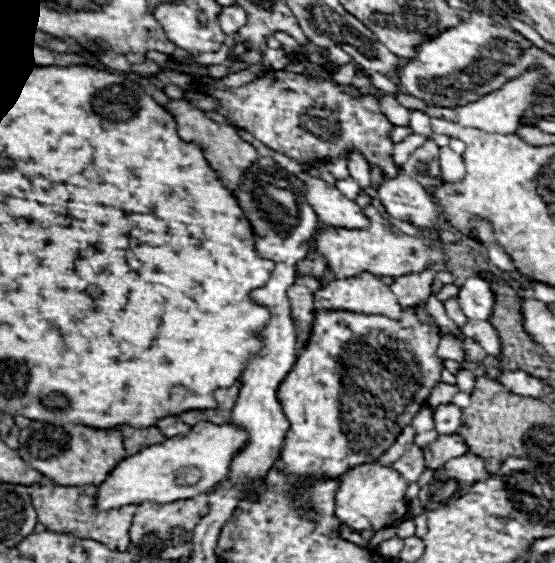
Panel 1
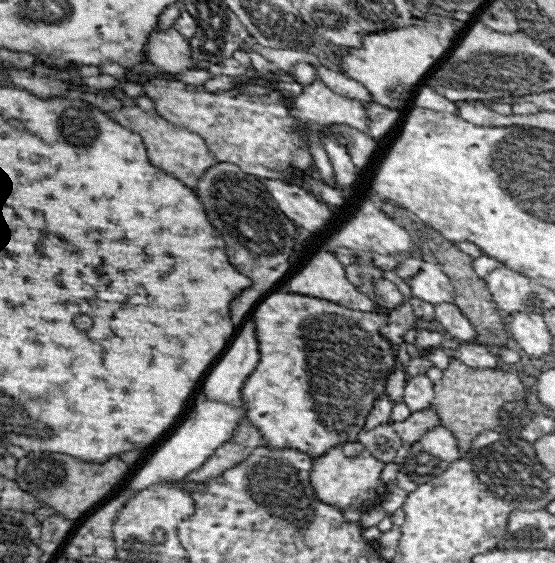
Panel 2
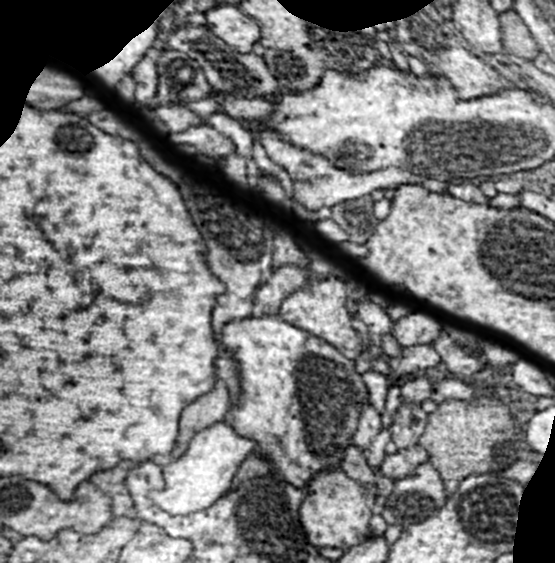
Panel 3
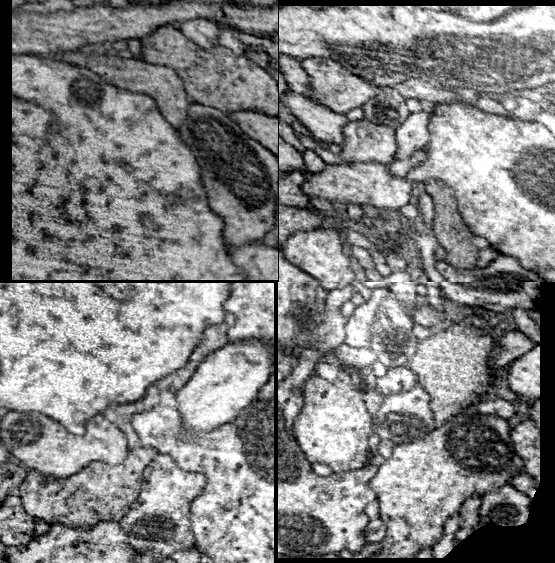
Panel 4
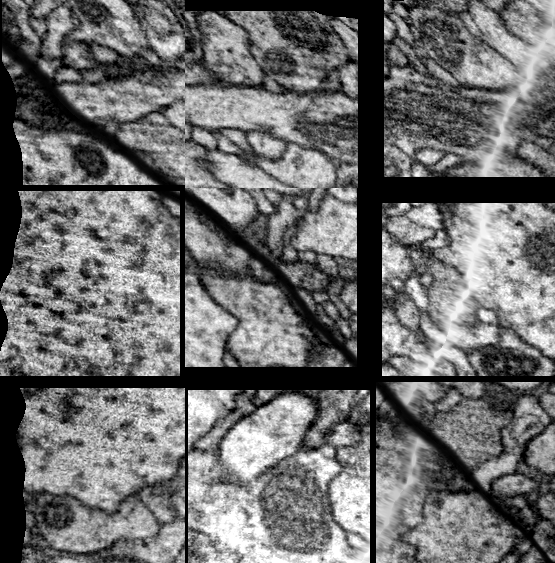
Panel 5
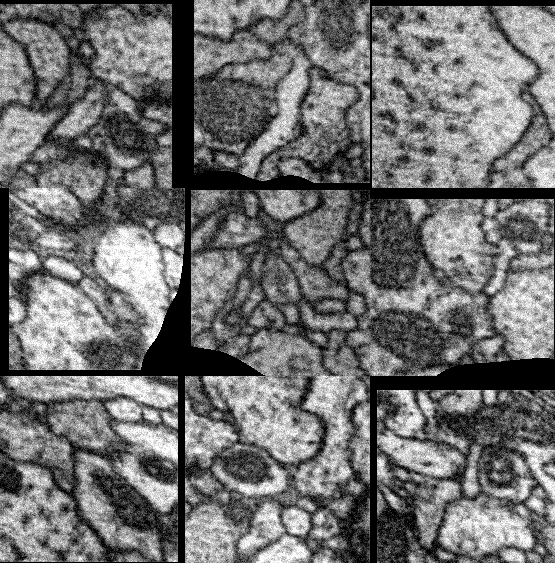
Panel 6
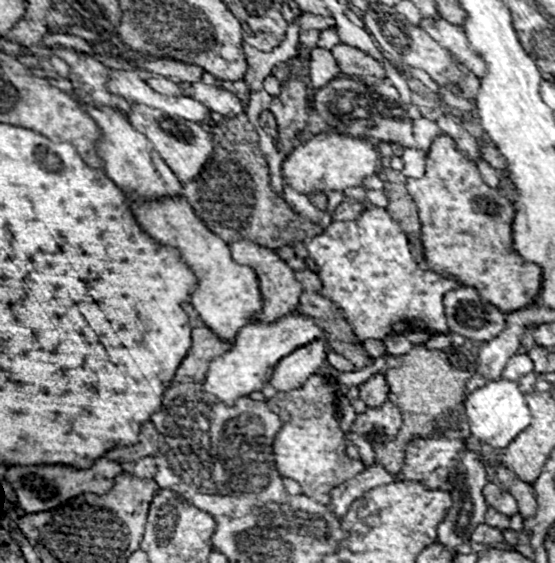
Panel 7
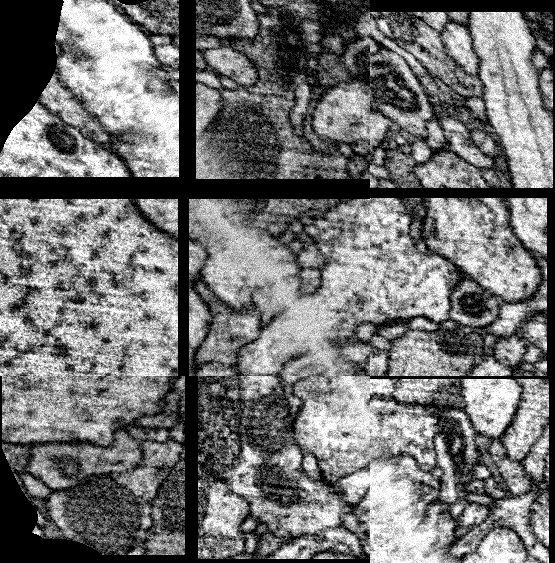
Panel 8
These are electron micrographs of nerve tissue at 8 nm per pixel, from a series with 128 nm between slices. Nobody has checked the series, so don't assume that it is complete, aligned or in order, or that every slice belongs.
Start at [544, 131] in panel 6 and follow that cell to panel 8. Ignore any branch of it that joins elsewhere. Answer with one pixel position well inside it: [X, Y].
[230, 331]

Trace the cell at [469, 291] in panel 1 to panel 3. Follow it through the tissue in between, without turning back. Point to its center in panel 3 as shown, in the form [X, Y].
[423, 327]

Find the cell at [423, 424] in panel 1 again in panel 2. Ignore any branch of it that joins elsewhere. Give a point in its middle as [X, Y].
[397, 381]

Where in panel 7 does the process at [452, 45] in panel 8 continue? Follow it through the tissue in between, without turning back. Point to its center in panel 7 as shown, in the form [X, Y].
[453, 37]

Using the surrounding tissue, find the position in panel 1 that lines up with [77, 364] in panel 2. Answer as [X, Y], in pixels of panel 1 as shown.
[82, 338]

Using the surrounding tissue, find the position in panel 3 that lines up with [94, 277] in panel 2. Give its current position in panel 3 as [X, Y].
[74, 292]

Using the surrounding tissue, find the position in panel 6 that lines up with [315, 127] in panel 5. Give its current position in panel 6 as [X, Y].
[466, 421]

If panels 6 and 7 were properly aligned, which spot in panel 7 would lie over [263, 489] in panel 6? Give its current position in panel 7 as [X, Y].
[496, 336]

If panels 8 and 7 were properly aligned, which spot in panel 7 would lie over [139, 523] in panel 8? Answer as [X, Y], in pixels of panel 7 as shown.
[114, 547]

